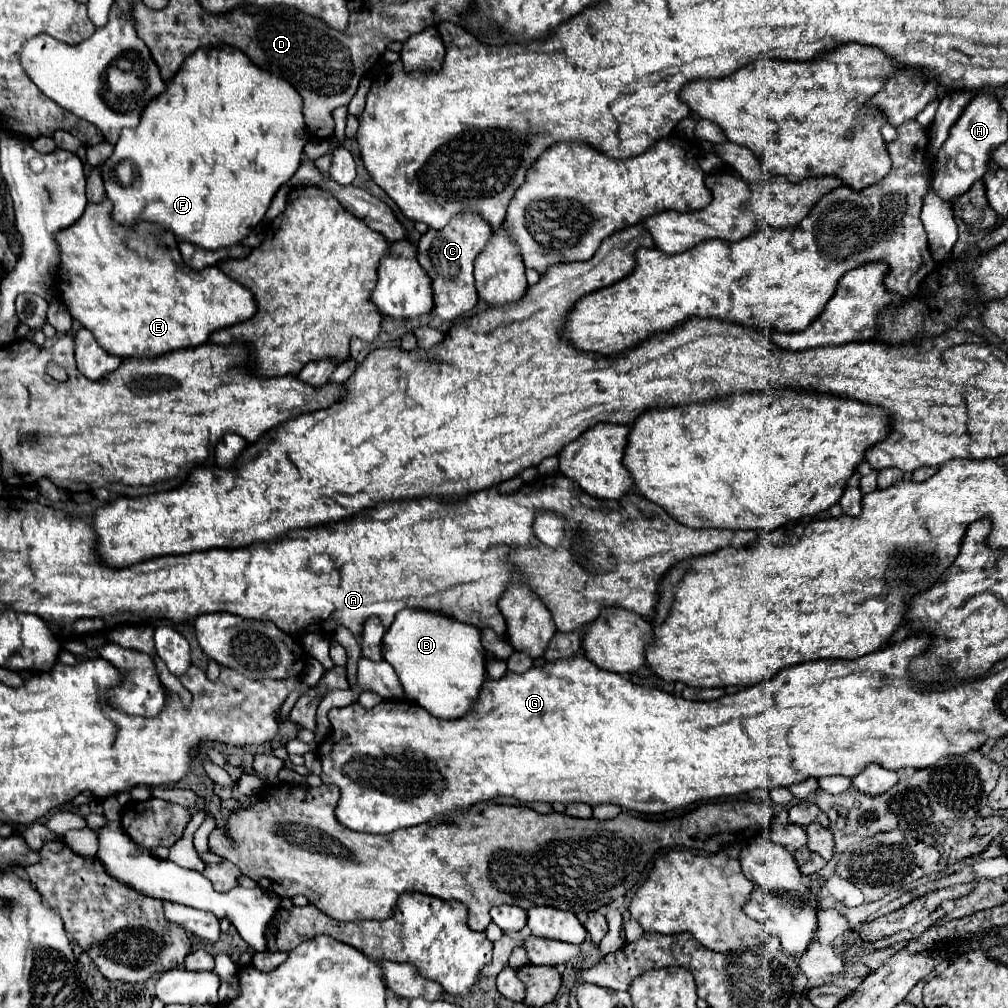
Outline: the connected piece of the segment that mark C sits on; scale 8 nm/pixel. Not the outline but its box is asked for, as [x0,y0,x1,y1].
[419,210,491,320]

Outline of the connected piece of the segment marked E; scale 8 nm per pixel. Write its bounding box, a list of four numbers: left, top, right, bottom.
[55,198,257,358]

